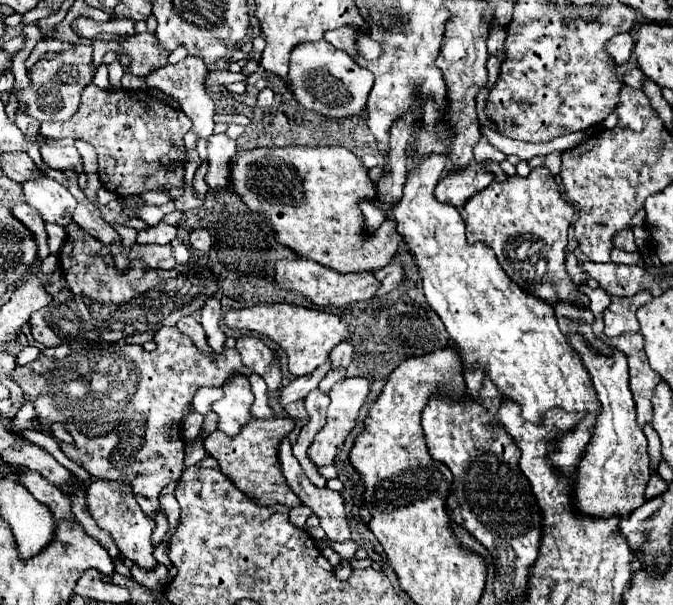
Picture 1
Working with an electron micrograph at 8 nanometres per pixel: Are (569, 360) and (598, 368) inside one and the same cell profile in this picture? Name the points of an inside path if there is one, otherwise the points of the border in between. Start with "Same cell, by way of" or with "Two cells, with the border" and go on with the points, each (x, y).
Two cells, with the border (568, 337), (571, 347), (579, 353), (583, 365), (589, 371), (591, 383), (597, 392), (597, 399), (600, 401), (597, 420), (594, 422), (587, 447)

